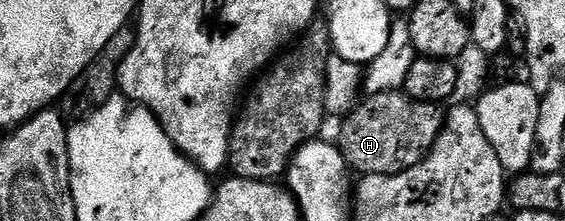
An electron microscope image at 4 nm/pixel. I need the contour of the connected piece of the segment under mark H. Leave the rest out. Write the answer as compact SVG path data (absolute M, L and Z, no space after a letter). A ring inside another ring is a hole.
M401 91L366 96L364 100L340 122L339 148L350 170L357 175L390 177L424 161L441 133L442 110L411 99Z

